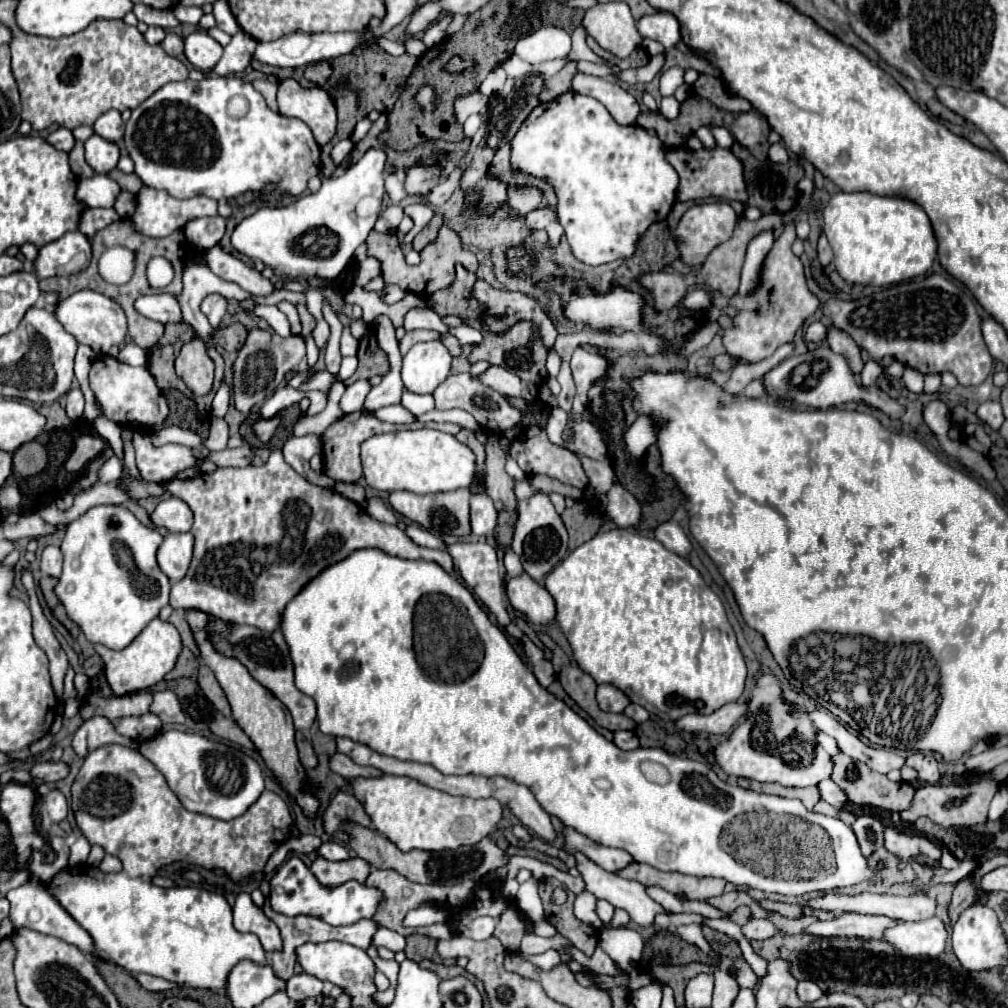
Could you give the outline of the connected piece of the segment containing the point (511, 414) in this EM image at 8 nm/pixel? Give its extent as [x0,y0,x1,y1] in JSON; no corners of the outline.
[433,371,521,431]

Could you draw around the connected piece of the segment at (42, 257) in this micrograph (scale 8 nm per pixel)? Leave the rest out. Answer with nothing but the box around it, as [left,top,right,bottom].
[35,233,91,279]

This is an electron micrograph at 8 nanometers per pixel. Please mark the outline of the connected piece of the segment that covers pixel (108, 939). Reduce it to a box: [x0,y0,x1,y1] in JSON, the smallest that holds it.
[49,865,267,995]

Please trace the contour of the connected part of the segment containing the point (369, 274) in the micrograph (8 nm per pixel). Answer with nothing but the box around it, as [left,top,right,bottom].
[355,257,381,285]

